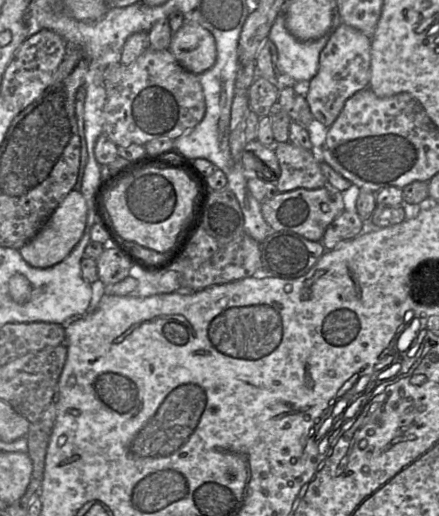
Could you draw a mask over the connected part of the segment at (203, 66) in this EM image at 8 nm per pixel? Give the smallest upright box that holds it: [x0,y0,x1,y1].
[169,22,216,75]

